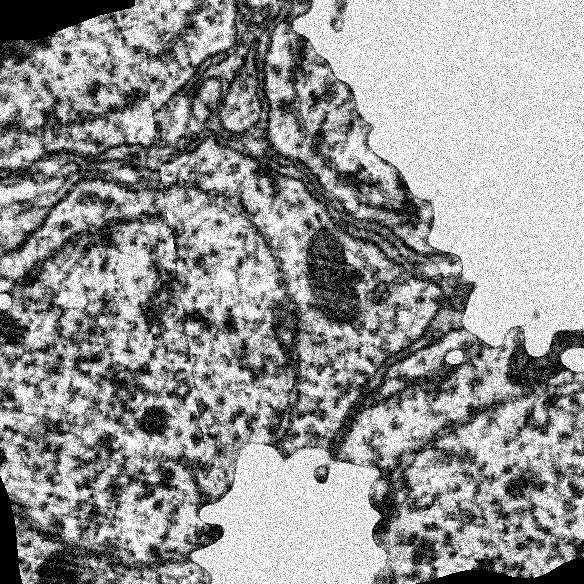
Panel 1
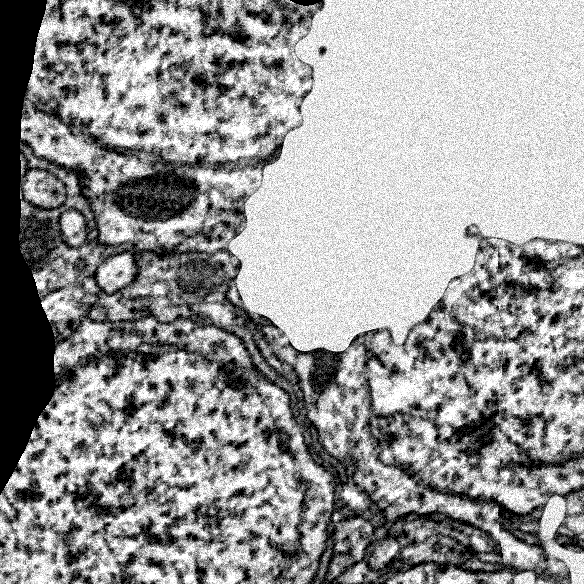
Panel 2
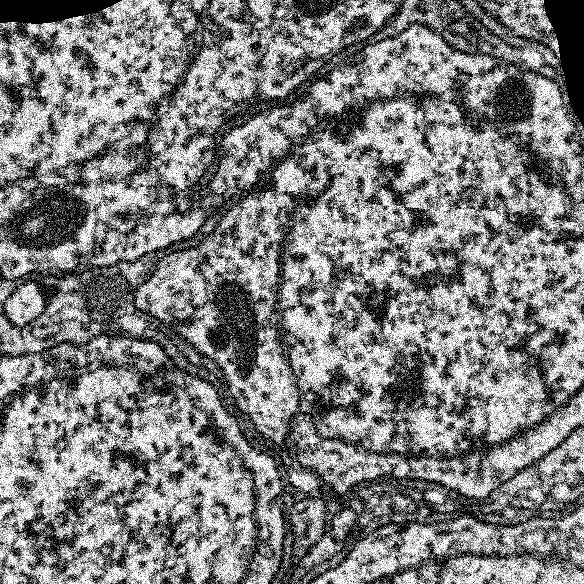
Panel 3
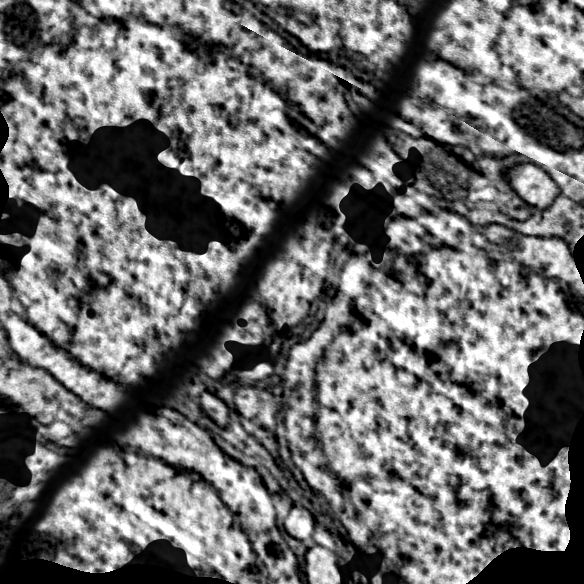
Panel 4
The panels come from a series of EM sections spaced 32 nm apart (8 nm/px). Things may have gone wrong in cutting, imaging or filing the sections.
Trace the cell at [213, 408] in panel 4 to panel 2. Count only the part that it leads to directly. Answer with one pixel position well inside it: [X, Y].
[384, 553]

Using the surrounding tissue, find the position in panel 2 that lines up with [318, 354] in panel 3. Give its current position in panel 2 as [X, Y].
[396, 381]

